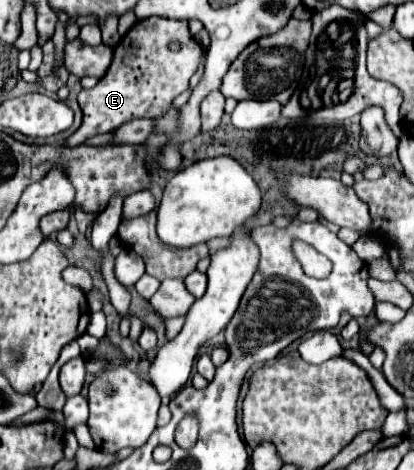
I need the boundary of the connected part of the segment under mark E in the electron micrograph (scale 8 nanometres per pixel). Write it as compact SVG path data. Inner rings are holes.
M147 17L137 21L131 31L119 41L113 51L109 71L91 89L81 89L79 105L83 111L81 127L63 143L63 147L79 147L95 135L103 135L133 119L157 119L171 109L171 103L181 95L197 71L201 47L189 35L187 21L171 21L163 17ZM179 41L181 49L171 51L169 43Z

